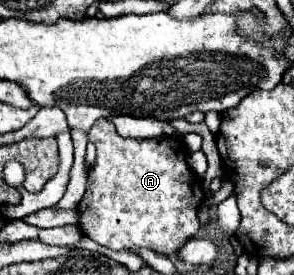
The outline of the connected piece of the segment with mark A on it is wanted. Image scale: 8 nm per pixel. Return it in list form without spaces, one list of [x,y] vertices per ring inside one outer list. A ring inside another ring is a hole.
[[[98,119],[88,133],[88,141],[96,143],[98,155],[94,167],[88,171],[88,187],[78,205],[82,233],[108,249],[148,247],[162,255],[178,251],[186,239],[200,229],[198,207],[204,201],[202,179],[186,163],[188,149],[182,139],[124,139],[116,133],[114,123]]]

